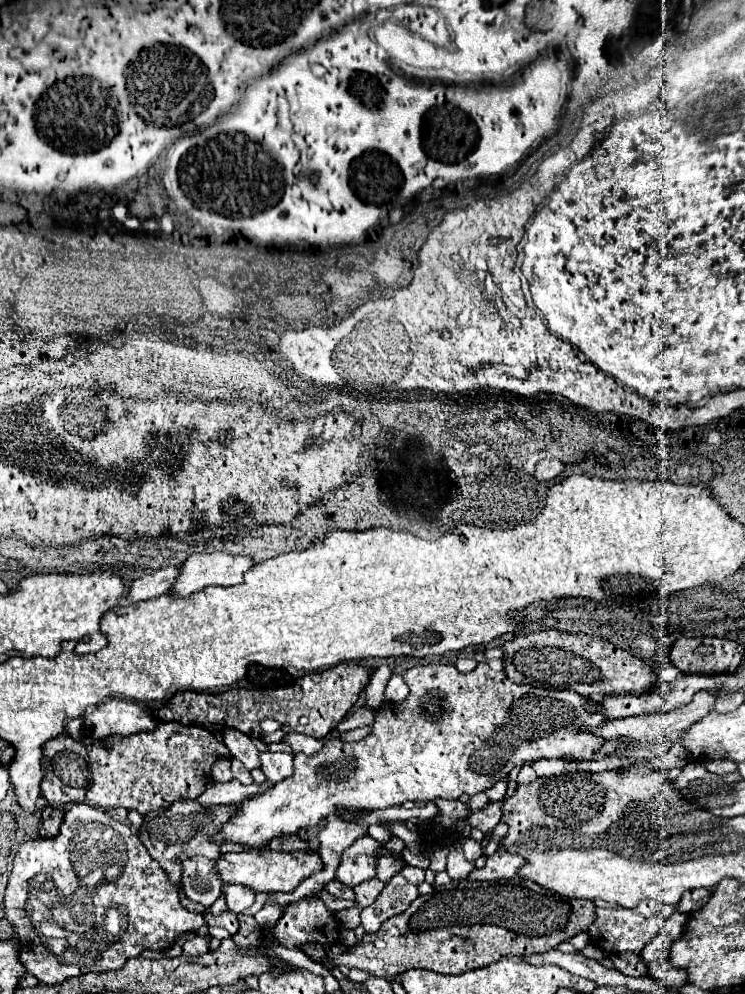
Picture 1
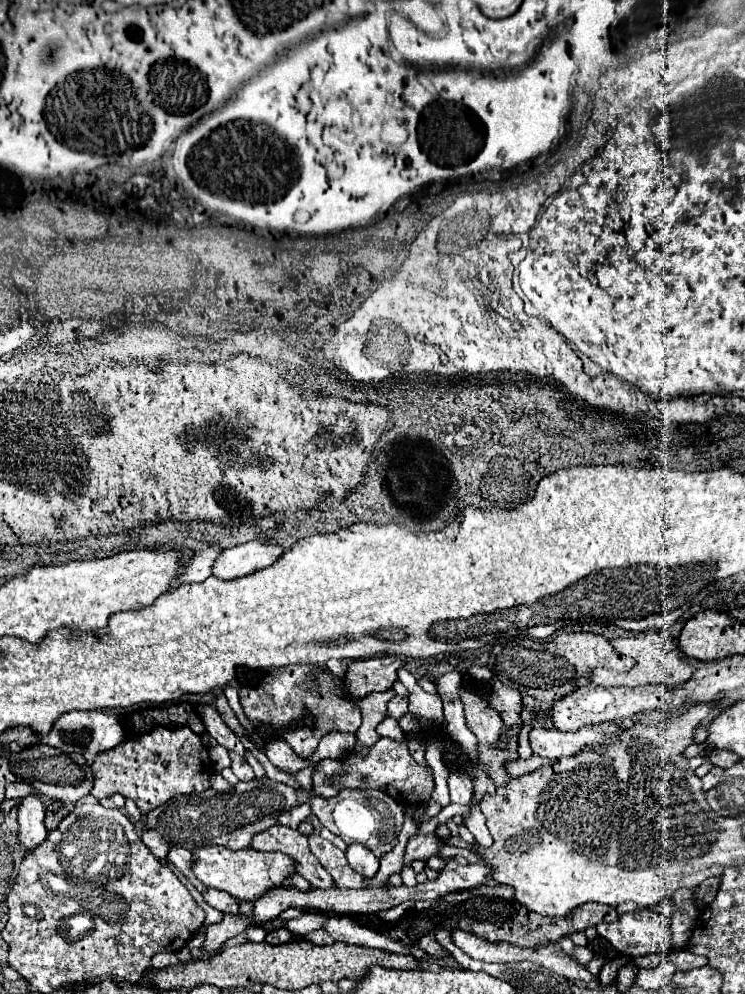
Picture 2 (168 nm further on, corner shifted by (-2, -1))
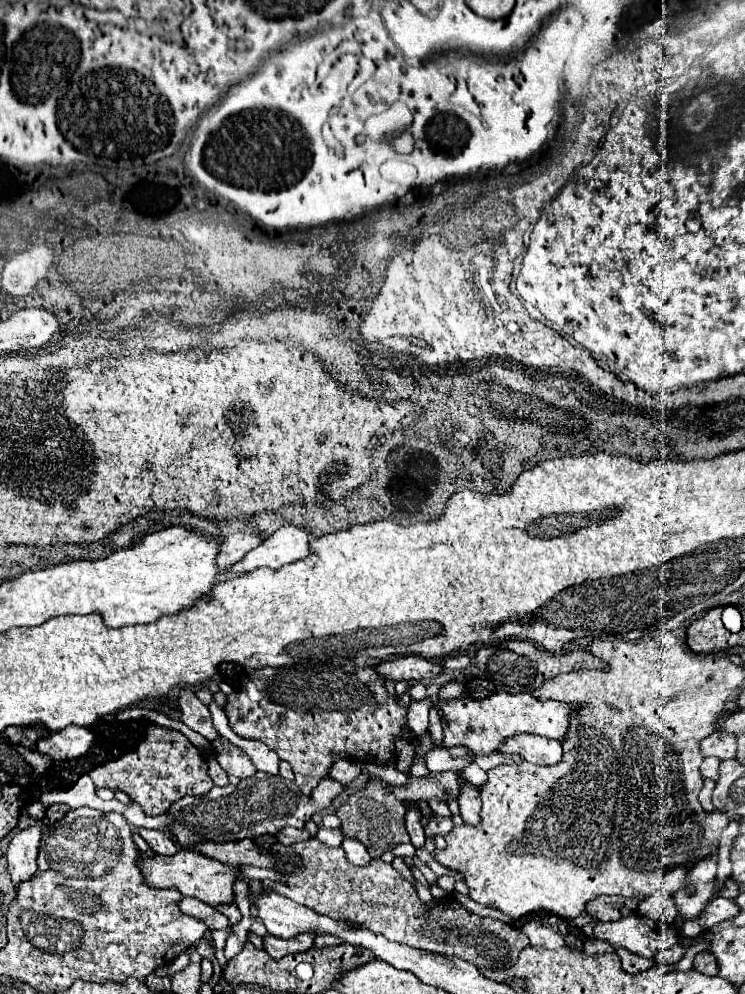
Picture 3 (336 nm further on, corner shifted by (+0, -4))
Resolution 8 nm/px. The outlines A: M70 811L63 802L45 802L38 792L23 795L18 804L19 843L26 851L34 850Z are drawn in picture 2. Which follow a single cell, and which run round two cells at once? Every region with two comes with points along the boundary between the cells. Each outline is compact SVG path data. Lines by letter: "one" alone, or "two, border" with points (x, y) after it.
A: two, border (45, 802), (43, 805), (43, 823), (47, 831)

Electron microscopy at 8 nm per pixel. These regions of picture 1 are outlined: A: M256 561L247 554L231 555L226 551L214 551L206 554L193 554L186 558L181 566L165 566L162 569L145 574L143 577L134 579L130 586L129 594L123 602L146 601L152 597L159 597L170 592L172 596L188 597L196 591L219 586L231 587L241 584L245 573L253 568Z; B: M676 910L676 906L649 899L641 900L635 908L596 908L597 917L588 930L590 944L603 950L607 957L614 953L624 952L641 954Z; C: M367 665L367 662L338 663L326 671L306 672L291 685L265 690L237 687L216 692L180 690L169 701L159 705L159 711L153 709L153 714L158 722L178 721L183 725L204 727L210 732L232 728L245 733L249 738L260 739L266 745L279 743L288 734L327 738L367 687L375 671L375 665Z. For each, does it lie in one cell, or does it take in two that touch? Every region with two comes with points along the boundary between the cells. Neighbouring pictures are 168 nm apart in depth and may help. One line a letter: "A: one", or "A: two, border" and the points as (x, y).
A: two, border (181, 566), (176, 580), (169, 589), (170, 591)
B: one
C: one

